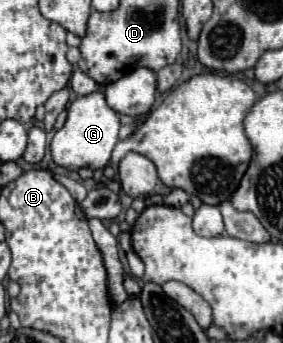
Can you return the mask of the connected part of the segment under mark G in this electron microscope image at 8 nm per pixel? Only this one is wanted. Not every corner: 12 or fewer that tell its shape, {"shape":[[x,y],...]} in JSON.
{"shape":[[104,93],[76,97],[50,143],[56,165],[104,169],[120,117]]}

